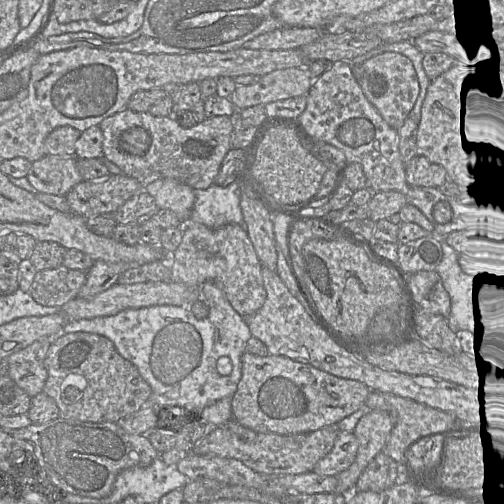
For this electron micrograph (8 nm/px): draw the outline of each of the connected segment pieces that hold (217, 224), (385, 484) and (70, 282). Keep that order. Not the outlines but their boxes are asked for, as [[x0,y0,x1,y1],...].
[[189,183,243,229],[353,452,398,492],[28,265,86,307]]

